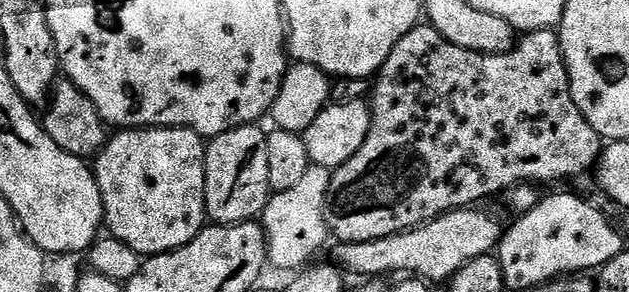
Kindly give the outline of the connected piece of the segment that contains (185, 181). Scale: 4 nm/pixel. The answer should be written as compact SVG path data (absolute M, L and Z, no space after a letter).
M186 127L121 129L95 156L95 174L105 210L104 226L112 238L123 241L142 257L162 255L187 245L206 226L206 140Z

